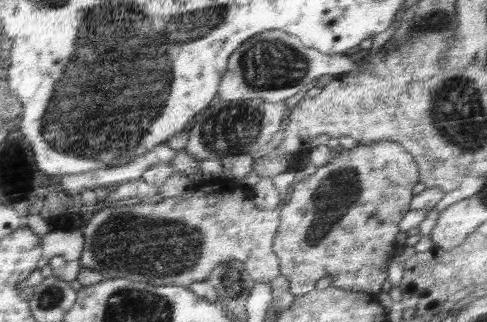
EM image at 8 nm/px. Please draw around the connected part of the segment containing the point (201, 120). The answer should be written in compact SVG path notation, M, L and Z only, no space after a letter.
M258 98L232 102L220 100L216 105L197 113L189 127L189 141L184 149L191 157L200 161L221 160L229 156L258 152L265 149L266 144L281 129L282 117L286 111L285 101L268 103Z

